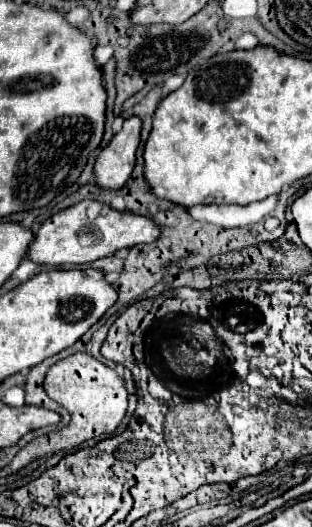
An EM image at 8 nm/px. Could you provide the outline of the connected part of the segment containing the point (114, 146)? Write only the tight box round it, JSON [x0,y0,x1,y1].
[93,116,141,190]

